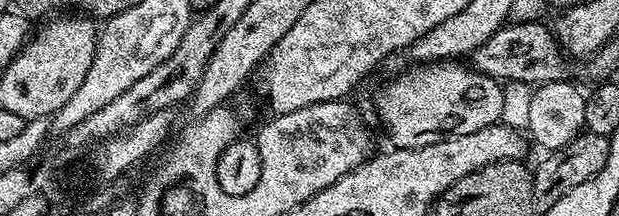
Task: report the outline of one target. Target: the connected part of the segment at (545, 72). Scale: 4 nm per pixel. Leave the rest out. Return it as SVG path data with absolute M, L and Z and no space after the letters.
M510 23L501 27L493 36L478 46L470 54L470 67L490 78L510 82L522 82L529 85L541 83L559 83L565 78L565 52L556 39L551 26L543 27L544 23Z

